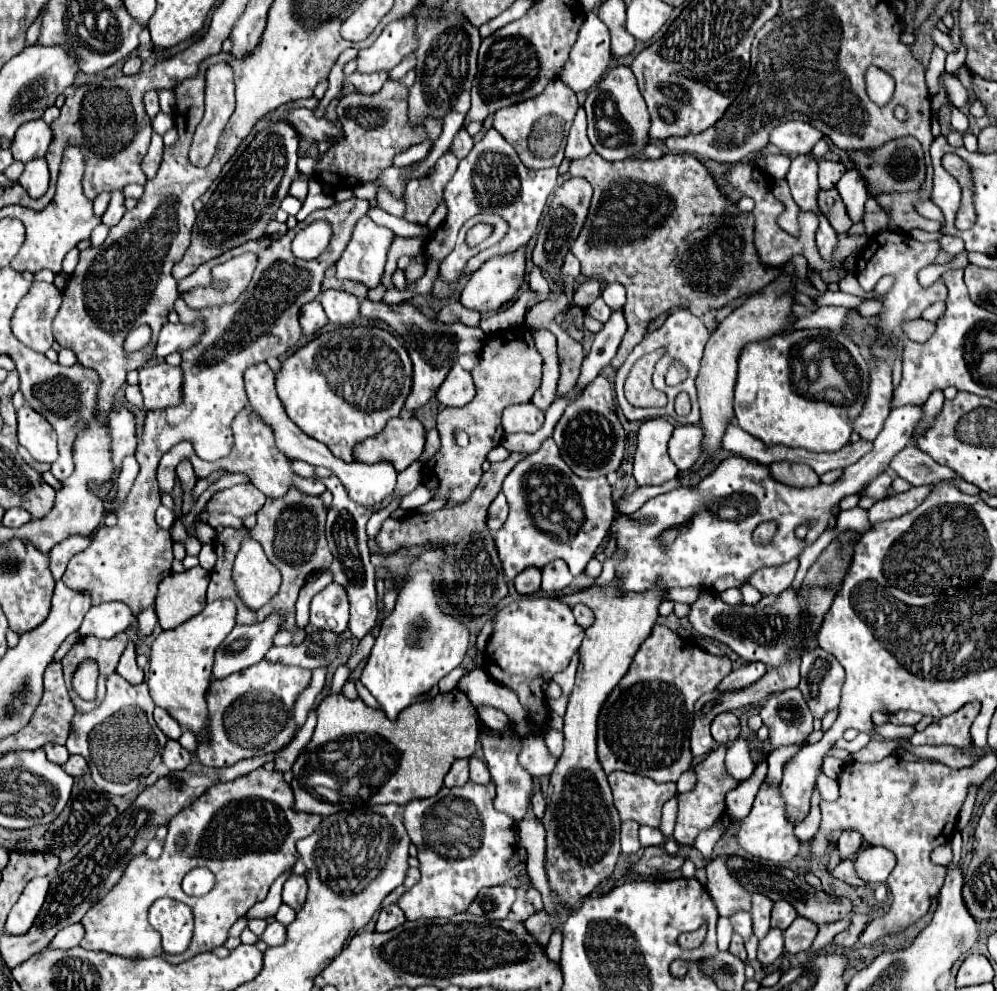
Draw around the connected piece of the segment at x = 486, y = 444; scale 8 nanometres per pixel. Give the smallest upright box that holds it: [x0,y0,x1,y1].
[435,329,543,503]

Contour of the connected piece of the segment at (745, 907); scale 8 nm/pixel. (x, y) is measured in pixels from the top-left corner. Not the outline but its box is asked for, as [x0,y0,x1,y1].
[705,855,751,917]

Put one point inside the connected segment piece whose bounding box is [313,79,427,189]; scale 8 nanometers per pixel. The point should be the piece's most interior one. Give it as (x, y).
(374, 128)

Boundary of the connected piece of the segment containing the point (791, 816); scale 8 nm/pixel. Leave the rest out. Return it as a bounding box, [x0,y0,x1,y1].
[781,739,833,823]

